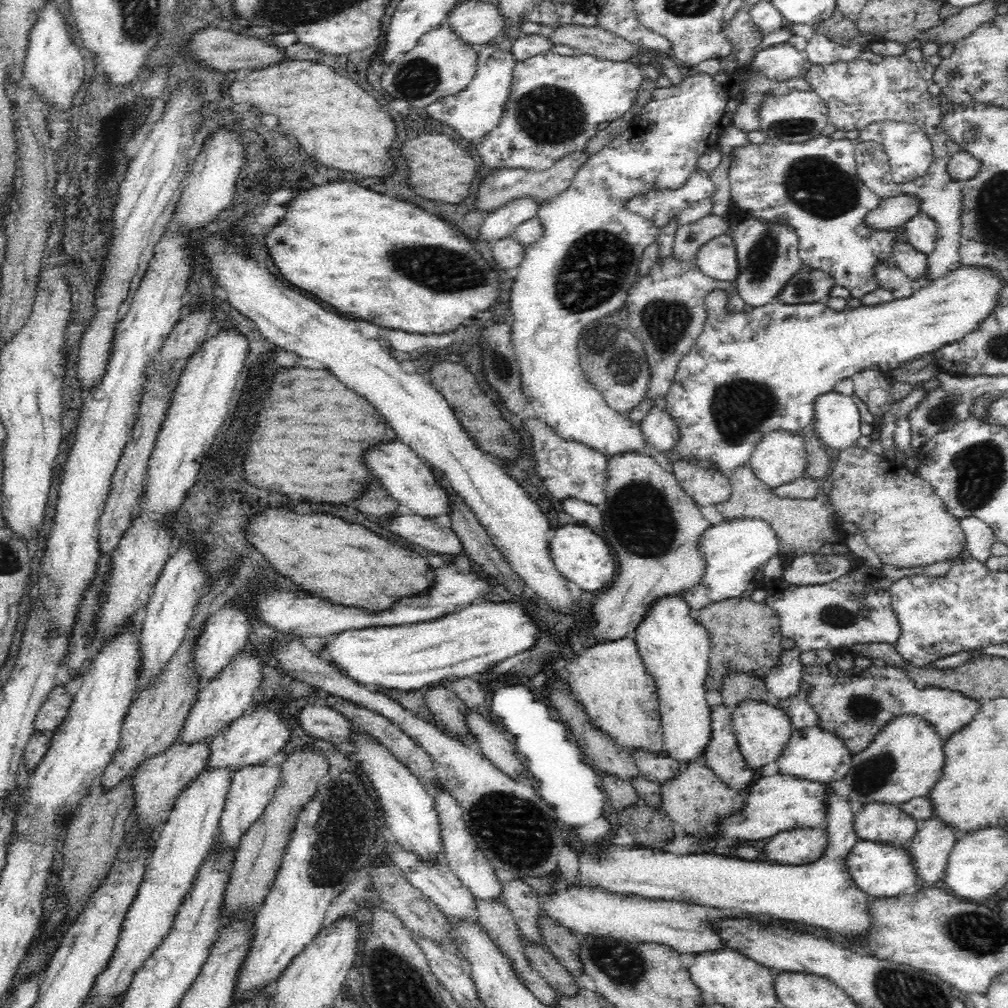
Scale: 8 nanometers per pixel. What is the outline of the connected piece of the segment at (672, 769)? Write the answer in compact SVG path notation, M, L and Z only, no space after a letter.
M636 752L632 756L641 776L658 785L674 780L682 769L682 764L666 754L649 754L649 752Z

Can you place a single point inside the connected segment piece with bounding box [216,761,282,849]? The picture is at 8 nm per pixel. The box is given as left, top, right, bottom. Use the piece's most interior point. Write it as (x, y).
(253, 785)

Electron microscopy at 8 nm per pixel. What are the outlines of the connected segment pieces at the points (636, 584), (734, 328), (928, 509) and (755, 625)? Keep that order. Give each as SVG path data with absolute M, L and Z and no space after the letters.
M635 452L612 456L608 460L607 474L608 481L605 488L607 499L606 504L600 506L600 510L604 510L604 520L606 520L604 524L606 540L614 550L614 554L618 554L620 573L608 590L598 593L600 594L598 600L586 614L585 618L589 619L581 623L580 628L576 628L580 638L594 639L592 644L624 638L628 632L637 630L648 612L660 600L670 596L681 598L684 592L690 592L702 584L708 559L700 540L704 532L712 526L704 518L700 505L696 504L692 496L680 486L679 481L664 470L654 457Z
M960 266L945 276L928 281L908 298L884 304L862 303L858 308L842 312L828 308L824 301L810 304L766 303L750 312L734 312L728 309L730 293L720 287L713 288L705 294L707 315L702 333L679 363L663 401L680 429L676 446L665 452L668 462L692 456L710 460L727 475L734 472L738 466L749 463L763 434L775 430L798 433L801 428L813 423L816 400L833 392L840 380L873 368L887 374L924 356L933 355L940 348L967 336L992 312L1003 284L987 268Z
M856 445L840 451L832 475L827 479L831 508L840 513L842 522L853 522L859 528L859 534L864 536L869 548L877 553L883 564L898 568L928 566L944 560L960 559L962 552L967 549L966 533L960 525L960 519L948 511L944 499L938 496L928 481L905 471L901 464L892 463L882 455L876 456L866 451L866 447Z
M749 598L728 599L715 602L691 612L693 618L704 625L710 635L709 668L706 690L716 690L722 685L721 678L732 667L766 678L768 671L778 664L781 646L779 617L776 611L764 603Z

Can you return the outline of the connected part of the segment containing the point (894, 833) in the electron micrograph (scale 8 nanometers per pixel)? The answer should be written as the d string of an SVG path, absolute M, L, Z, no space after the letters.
M874 801L862 805L862 810L855 816L855 834L860 841L870 840L885 844L902 845L908 849L912 845L914 836L918 833L917 819L904 812L900 804Z

